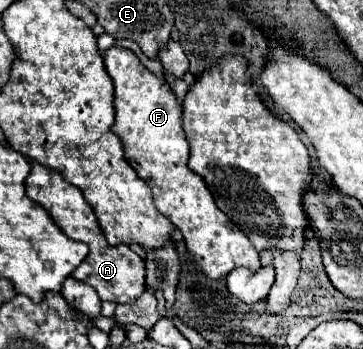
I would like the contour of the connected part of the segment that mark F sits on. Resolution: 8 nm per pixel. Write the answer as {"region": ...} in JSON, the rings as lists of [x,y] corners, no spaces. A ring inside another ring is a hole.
{"region":[[[111,46],[103,54],[105,68],[115,84],[115,124],[113,134],[119,136],[125,160],[143,178],[155,196],[155,206],[167,216],[185,236],[187,248],[195,262],[209,278],[225,278],[231,270],[245,266],[251,270],[261,268],[259,252],[229,218],[217,208],[209,188],[199,174],[187,168],[189,144],[181,128],[181,102],[175,98],[169,84],[149,72],[139,58],[125,48]]]}

